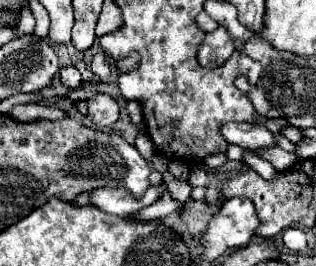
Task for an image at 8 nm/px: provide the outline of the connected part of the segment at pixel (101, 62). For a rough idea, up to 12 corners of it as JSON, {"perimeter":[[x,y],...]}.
{"perimeter":[[103,52],[93,56],[91,72],[97,80],[109,78],[109,64]]}

